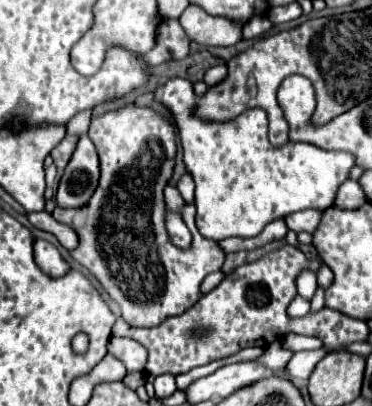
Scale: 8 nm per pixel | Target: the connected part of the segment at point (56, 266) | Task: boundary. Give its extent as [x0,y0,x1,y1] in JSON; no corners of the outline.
[33,239,69,277]

